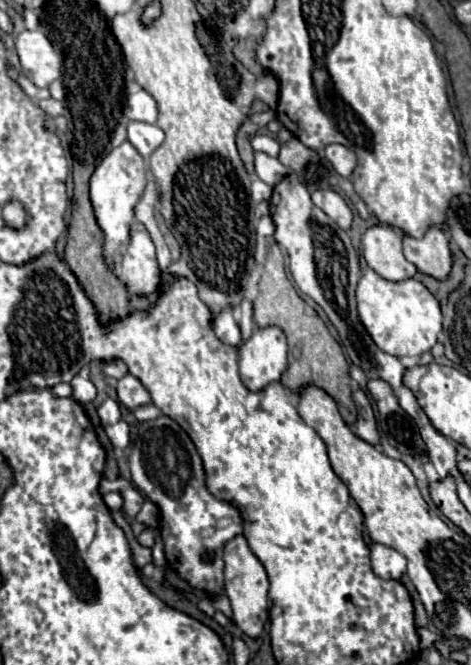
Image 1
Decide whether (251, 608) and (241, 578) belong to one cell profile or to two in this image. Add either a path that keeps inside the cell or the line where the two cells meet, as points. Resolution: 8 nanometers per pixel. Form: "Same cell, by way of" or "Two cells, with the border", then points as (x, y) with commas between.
Same cell, by way of (252, 592)

